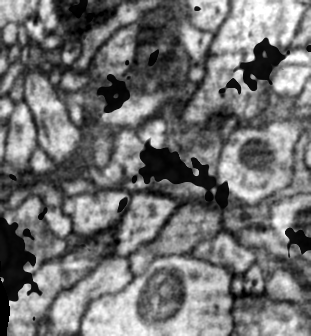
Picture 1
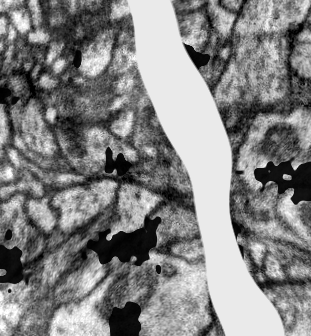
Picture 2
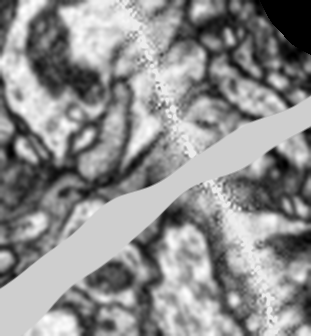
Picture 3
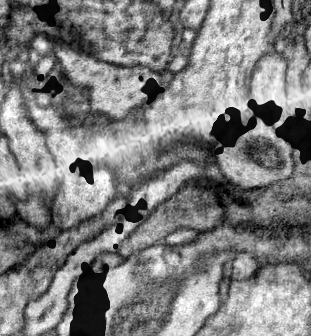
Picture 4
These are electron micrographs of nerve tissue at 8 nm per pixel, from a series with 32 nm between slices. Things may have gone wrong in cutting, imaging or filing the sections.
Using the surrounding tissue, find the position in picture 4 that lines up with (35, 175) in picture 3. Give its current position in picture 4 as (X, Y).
(256, 244)

